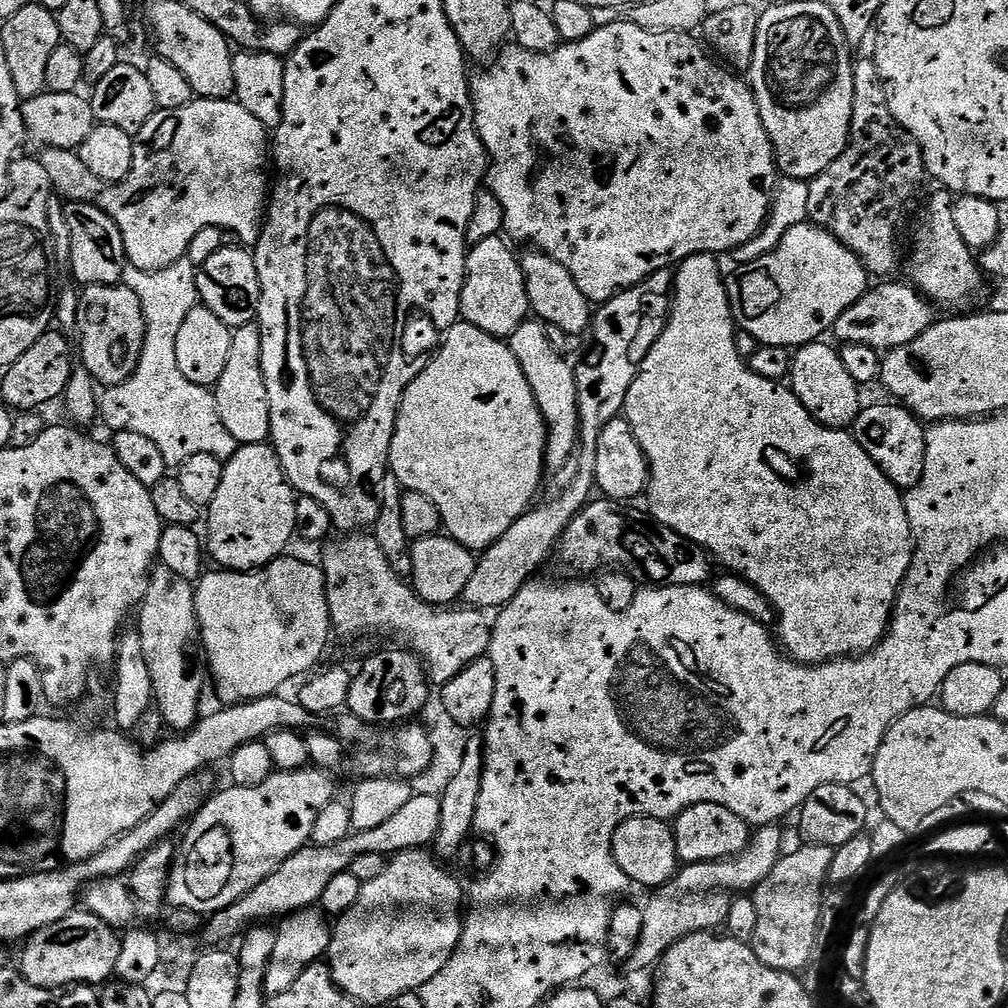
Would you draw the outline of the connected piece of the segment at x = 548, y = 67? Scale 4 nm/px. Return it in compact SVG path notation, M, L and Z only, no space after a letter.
M621 18L605 28L593 28L591 34L577 44L561 43L551 53L528 52L519 46L505 47L485 67L489 67L485 72L480 72L477 76L475 73L471 77L476 129L490 161L486 184L494 198L501 203L503 231L509 232L507 235L513 241L516 239L520 244L528 244L524 246L535 246L554 258L554 262L564 266L574 278L581 297L593 305L605 304L611 296L633 288L636 284L643 284L654 273L671 269L691 256L703 252L735 253L760 233L768 219L772 197L778 187L778 169L772 143L756 105L756 95L745 81L743 84L742 81L735 80L727 67L719 63L711 64L705 45L694 37L695 35L686 32L651 32L642 26L634 26L627 18Z

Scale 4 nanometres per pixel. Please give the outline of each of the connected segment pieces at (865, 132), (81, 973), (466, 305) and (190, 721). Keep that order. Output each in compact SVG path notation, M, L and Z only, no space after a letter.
M857 59L854 70L854 110L852 111L852 133L848 135L846 150L825 172L818 174L808 184L810 206L808 220L826 229L842 246L846 246L863 262L873 277L888 276L896 267L901 267L902 252L896 249L896 235L900 223L908 216L916 195L924 188L926 169L924 155L916 139L896 121L888 105L888 93L876 69L875 59Z
M74 910L66 918L27 937L18 971L34 986L43 988L67 988L73 984L100 986L113 979L120 942L117 929L102 918L87 910Z
M491 236L469 251L460 295L460 320L497 338L512 336L514 330L518 330L518 326L522 326L530 316L521 257L515 256L507 243L507 239Z
M162 566L153 567L152 578L148 581L144 603L139 605L139 612L140 645L150 670L155 707L161 708L159 711L163 723L167 727L169 724L176 731L173 733L187 733L201 715L200 695L204 692L205 672L203 667L192 668L192 655L196 648L198 652L196 590L193 581L178 578L174 570L166 570Z

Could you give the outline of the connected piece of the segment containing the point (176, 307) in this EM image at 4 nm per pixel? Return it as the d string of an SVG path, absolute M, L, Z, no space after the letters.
M186 258L159 272L125 267L122 283L134 290L138 302L142 302L146 322L144 345L132 377L116 388L107 389L98 400L99 419L104 419L113 433L134 430L134 434L150 438L170 466L182 465L194 458L194 454L210 454L226 462L238 447L230 430L222 426L215 395L190 382L178 370L178 330L182 330L186 314L198 306L197 271Z

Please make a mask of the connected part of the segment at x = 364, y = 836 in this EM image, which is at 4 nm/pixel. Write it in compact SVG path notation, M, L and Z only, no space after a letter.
M414 794L398 813L392 815L375 827L374 830L351 833L342 842L329 847L307 844L303 848L284 860L266 878L231 906L222 911L213 913L205 923L203 936L210 942L220 942L234 935L243 933L255 922L266 922L268 918L282 918L298 909L315 905L326 890L327 883L334 878L334 874L347 871L352 862L362 856L374 857L393 856L412 848L424 848L435 841L437 831L440 829L441 804L437 795Z

